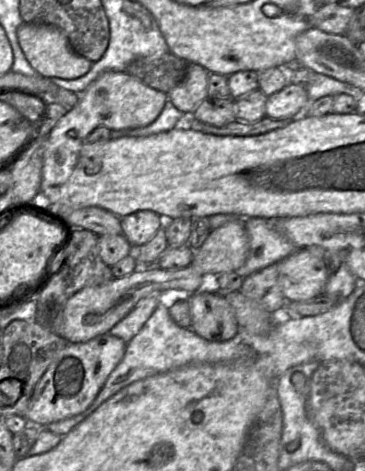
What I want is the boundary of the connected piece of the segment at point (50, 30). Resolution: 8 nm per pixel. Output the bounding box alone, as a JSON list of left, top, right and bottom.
[17,23,93,79]

